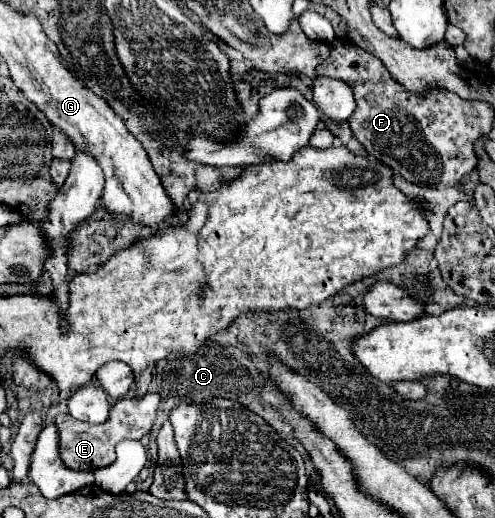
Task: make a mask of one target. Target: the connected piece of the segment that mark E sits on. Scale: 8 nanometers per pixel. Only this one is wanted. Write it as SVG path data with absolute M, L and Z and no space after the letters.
M146 394L142 398L121 399L111 407L108 422L100 426L92 426L88 422L80 422L76 418L70 418L70 414L58 414L56 416L56 428L60 432L60 456L64 464L72 470L98 470L104 466L110 466L116 458L114 448L120 440L140 440L144 438L154 420L156 420L156 408L158 408L158 394Z

